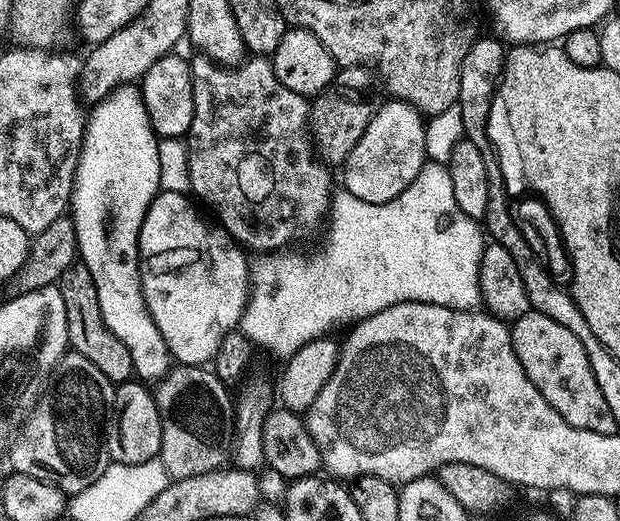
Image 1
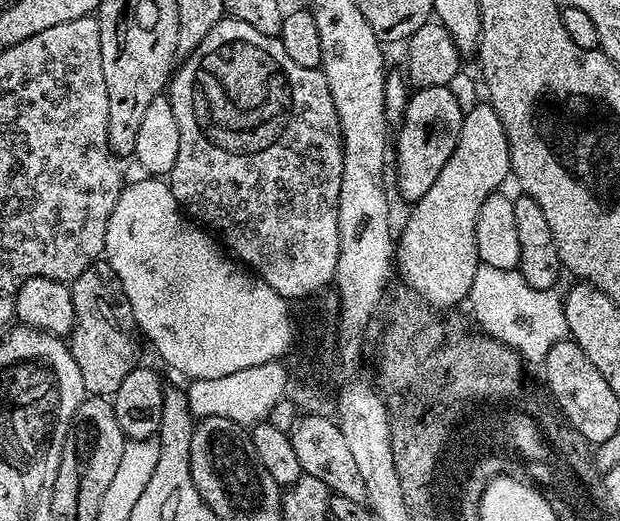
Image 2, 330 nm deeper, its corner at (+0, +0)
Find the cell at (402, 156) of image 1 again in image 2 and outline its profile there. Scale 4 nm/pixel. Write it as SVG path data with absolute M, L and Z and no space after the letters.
M430 86L417 87L409 95L404 118L399 125L400 141L394 144L395 187L400 188L400 196L407 202L415 202L434 186L434 178L438 178L442 166L446 166L446 158L454 154L454 146L458 142L458 134L462 130L465 109L460 108L457 98L449 87Z

